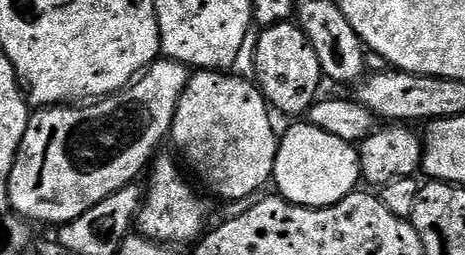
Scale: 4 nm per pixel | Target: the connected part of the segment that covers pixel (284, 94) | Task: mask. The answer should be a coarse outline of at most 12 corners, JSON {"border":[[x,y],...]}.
{"border":[[291,20],[258,32],[253,78],[268,107],[306,115],[325,82]]}

